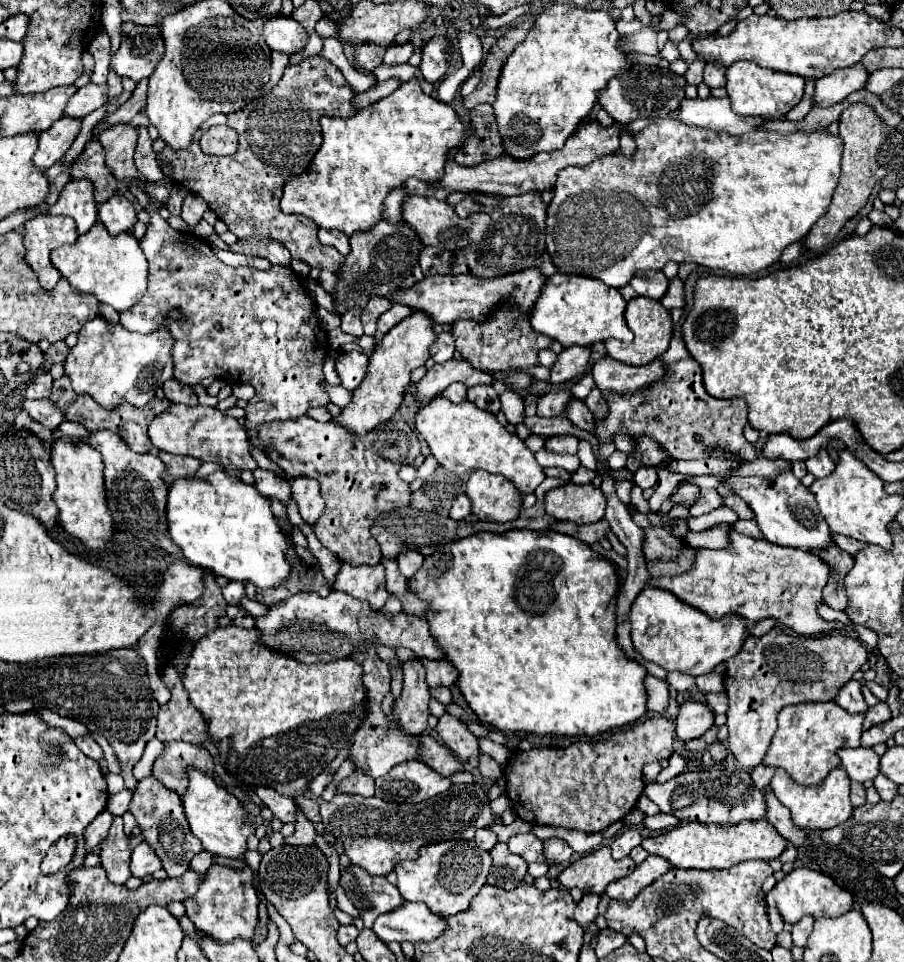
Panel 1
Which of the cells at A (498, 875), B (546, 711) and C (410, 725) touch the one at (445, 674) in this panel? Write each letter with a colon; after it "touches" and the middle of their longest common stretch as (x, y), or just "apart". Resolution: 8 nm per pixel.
A: apart
B: touches (453, 667)
C: touches (425, 673)

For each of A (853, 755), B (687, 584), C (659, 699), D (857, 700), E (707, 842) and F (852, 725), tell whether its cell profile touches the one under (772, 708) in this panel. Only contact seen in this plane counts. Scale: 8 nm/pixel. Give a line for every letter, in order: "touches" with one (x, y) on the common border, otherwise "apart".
A: apart
B: touches (817, 634)
C: apart
D: touches (840, 687)
E: apart
F: touches (781, 709)

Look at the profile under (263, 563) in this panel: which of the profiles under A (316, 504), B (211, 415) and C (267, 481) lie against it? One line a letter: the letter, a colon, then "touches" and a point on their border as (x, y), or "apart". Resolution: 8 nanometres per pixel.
A: apart
B: touches (228, 472)
C: touches (259, 491)

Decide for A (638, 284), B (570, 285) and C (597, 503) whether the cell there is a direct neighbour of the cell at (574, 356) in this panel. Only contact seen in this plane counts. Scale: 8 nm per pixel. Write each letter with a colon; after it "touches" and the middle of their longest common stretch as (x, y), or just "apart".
A: apart
B: touches (578, 345)
C: apart

